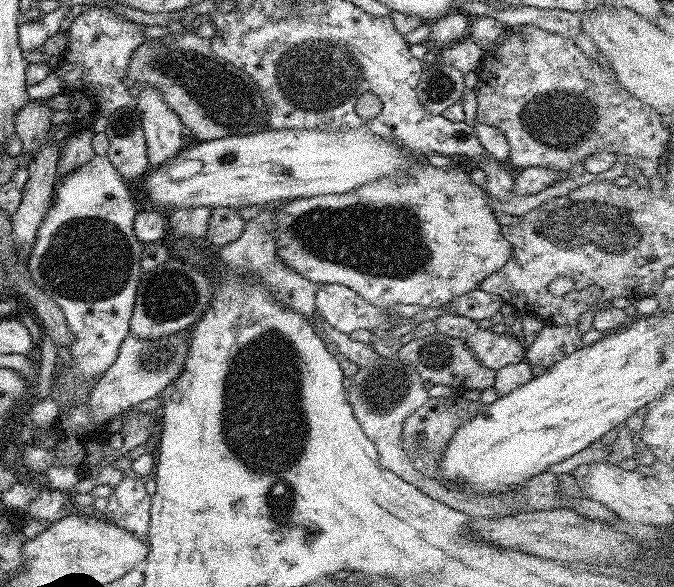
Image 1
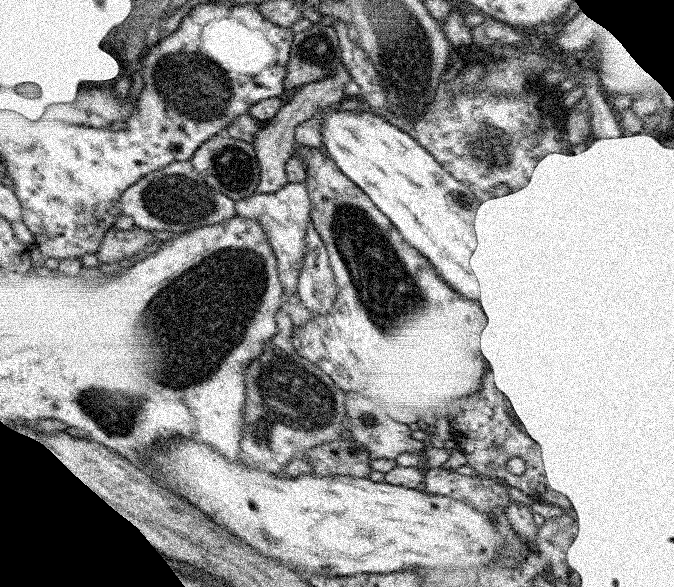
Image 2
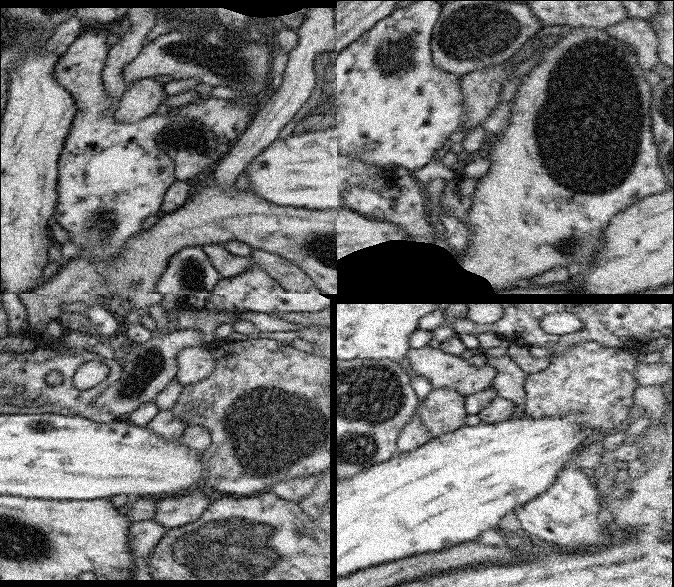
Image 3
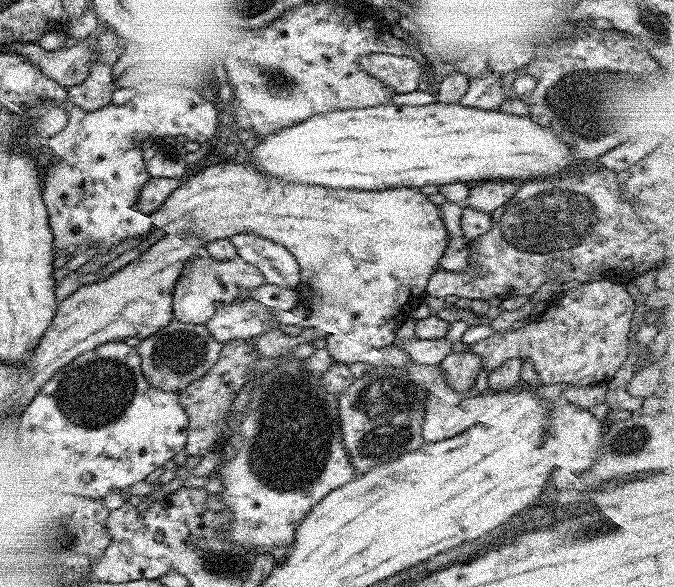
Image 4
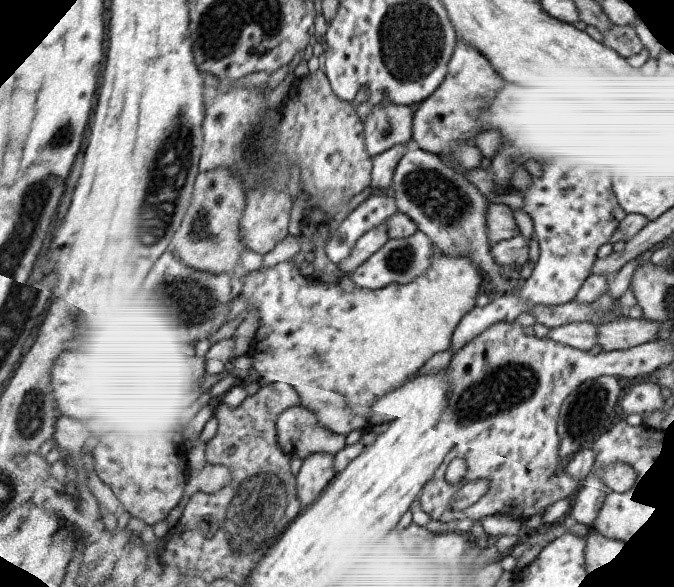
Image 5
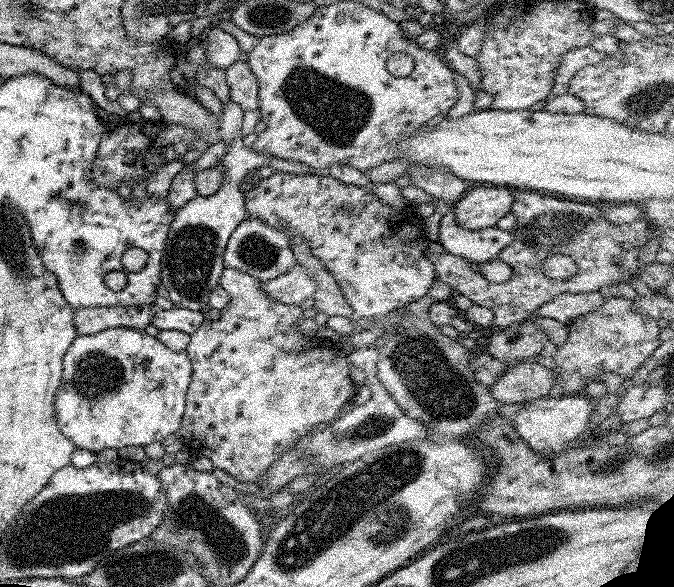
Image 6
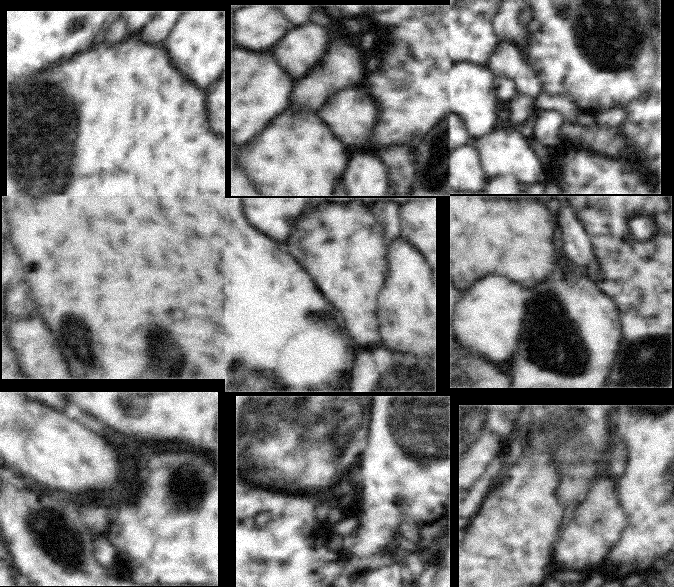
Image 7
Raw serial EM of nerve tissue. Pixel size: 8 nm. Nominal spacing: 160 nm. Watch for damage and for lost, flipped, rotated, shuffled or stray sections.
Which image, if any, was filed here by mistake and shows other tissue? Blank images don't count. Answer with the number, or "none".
7

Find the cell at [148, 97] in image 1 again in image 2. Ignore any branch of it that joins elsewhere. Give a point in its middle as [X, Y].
[273, 143]

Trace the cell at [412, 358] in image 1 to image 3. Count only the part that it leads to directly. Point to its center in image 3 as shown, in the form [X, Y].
[445, 371]

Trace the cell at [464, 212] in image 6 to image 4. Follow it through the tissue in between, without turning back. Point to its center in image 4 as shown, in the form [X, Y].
[487, 197]

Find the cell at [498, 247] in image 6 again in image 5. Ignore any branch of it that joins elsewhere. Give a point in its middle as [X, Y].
[300, 437]

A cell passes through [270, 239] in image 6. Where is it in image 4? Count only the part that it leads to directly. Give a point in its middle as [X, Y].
[277, 264]

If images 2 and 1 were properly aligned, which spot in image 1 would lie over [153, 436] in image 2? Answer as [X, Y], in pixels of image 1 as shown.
[322, 523]

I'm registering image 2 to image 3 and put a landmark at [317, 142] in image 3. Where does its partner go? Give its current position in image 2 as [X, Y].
[418, 160]

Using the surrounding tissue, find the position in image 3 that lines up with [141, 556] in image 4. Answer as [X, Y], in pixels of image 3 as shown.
[431, 227]

